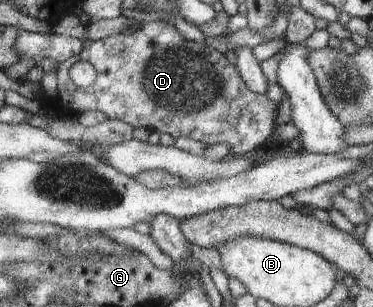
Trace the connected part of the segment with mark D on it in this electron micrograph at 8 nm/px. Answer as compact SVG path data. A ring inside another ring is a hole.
M156 20L150 23L144 23L139 28L136 28L133 32L128 34L114 34L110 35L110 37L106 37L106 39L100 39L98 41L89 41L88 39L85 39L83 41L82 50L76 56L70 57L63 63L57 65L55 75L57 78L56 96L48 96L47 98L44 96L43 89L41 87L40 91L42 91L42 93L35 97L35 99L40 102L42 110L46 113L48 113L51 109L57 112L57 114L66 115L80 115L89 110L98 111L106 118L122 121L123 123L130 125L133 129L148 128L153 131L159 131L160 134L167 133L172 137L172 139L176 139L178 137L187 138L193 141L198 141L204 146L210 146L211 144L218 143L226 144L230 154L233 156L246 155L247 153L256 150L259 146L262 146L262 143L266 141L266 138L270 135L270 133L272 133L275 127L274 121L278 110L278 103L276 104L274 101L270 101L270 99L268 99L268 97L264 94L250 92L250 89L245 87L245 84L240 78L236 67L233 65L232 58L229 55L218 53L213 46L186 41L186 39L180 35L171 23L165 21ZM78 61L86 61L92 65L94 70L96 70L96 77L94 77L94 81L92 81L92 85L88 85L88 87L77 87L67 75L68 67L74 65L74 63Z

